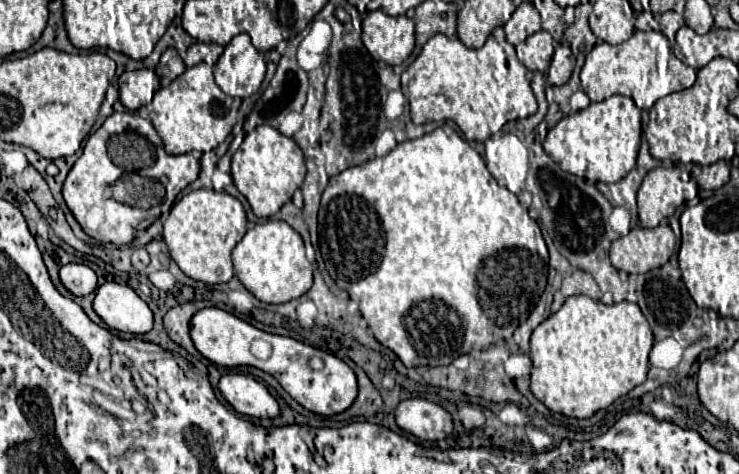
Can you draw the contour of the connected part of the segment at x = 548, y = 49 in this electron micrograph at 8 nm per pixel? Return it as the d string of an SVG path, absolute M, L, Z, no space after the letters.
M544 30L528 36L528 40L520 42L516 46L518 52L518 60L532 72L546 72L554 54L554 46L552 46L552 36Z

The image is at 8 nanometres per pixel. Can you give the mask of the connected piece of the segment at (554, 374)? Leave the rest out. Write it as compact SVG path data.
M570 296L558 312L546 318L530 338L530 358L532 358L532 394L550 410L572 416L590 418L594 412L608 408L616 398L628 394L634 386L646 380L648 372L648 352L652 350L654 336L648 320L640 312L638 304L602 304L588 296Z

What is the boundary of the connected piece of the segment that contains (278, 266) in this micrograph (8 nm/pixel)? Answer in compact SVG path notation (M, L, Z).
M268 220L248 228L232 252L238 280L266 304L284 304L304 296L312 286L312 264L306 258L302 236L284 220Z

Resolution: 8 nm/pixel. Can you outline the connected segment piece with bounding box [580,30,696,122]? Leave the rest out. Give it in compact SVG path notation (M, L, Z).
M636 30L626 42L622 42L622 44L618 44L618 46L612 46L612 44L608 44L608 42L598 42L588 54L586 54L586 62L584 62L584 66L582 66L582 72L580 72L580 80L582 80L582 88L584 88L584 92L588 94L588 98L592 100L592 102L600 102L600 100L604 100L604 98L610 98L612 94L622 94L622 96L628 96L628 98L632 98L634 102L636 102L636 106L638 106L638 110L640 110L640 122L641 122L641 113L643 110L650 110L652 108L652 104L658 100L658 98L662 98L662 96L666 96L666 94L672 94L672 92L680 92L680 90L684 90L684 88L690 88L692 84L694 84L694 80L696 80L696 70L692 70L690 66L686 66L684 62L680 62L678 58L672 53L670 50L670 42L668 42L668 38L662 34L662 32L654 32L654 30L648 30L648 32L640 32L640 30Z

